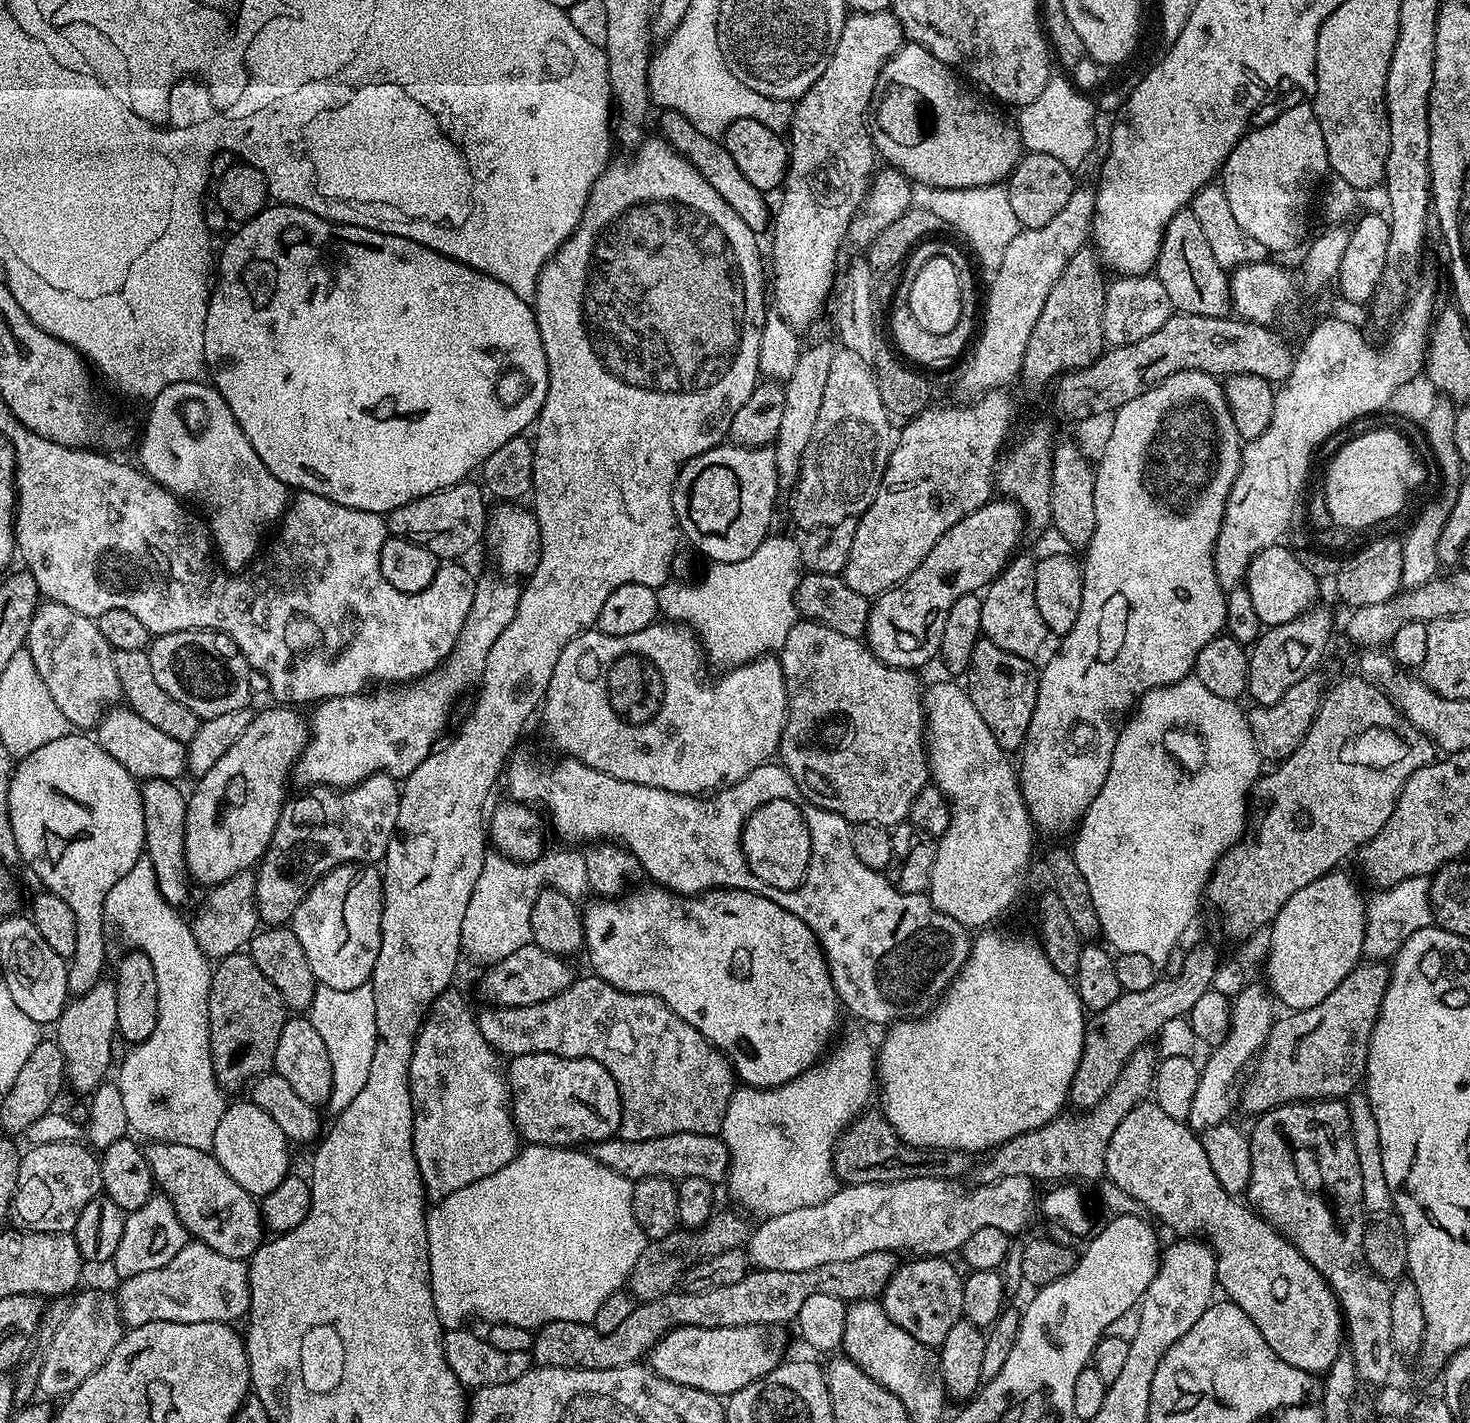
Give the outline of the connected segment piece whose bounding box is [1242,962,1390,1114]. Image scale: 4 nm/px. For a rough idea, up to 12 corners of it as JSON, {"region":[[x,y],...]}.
{"region":[[1361,962],[1275,1021],[1242,1108],[1347,1098],[1388,989]]}

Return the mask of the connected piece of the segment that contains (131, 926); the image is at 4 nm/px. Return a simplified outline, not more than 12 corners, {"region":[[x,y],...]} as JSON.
{"region":[[145,854],[105,921],[154,965],[158,1022],[118,1085],[145,1141],[212,1152],[226,1107],[213,965]]}

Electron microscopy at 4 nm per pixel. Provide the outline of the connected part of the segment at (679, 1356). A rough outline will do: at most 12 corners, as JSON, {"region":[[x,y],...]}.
{"region":[[759,1324],[671,1328],[650,1367],[727,1398],[781,1363]]}

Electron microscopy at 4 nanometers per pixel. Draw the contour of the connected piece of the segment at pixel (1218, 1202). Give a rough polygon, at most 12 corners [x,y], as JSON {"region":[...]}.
{"region":[[1155,1102],[1104,1171],[1177,1237],[1266,1346],[1327,1373],[1346,1321],[1322,1273],[1222,1190],[1200,1136]]}

